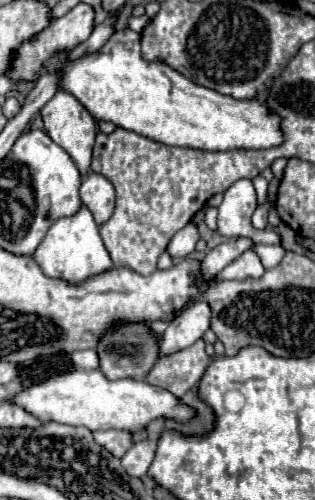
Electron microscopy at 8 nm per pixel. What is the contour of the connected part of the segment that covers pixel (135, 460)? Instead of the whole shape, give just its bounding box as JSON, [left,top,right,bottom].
[122,418,164,478]

